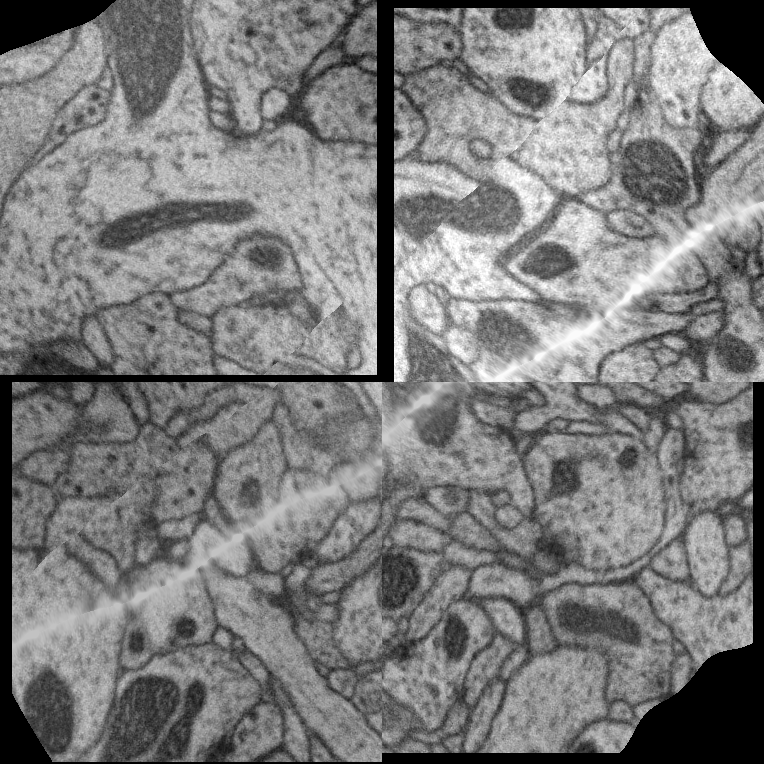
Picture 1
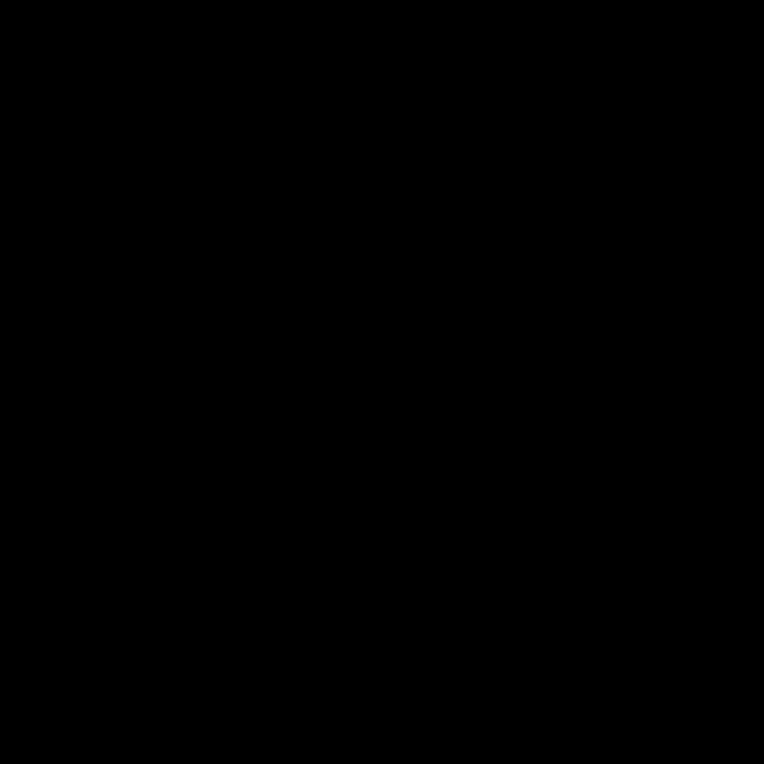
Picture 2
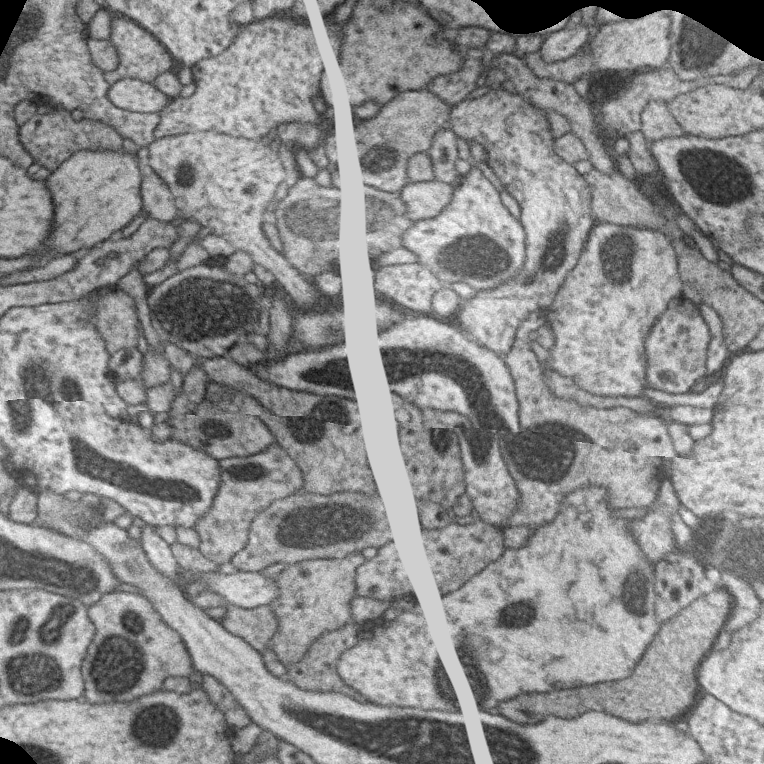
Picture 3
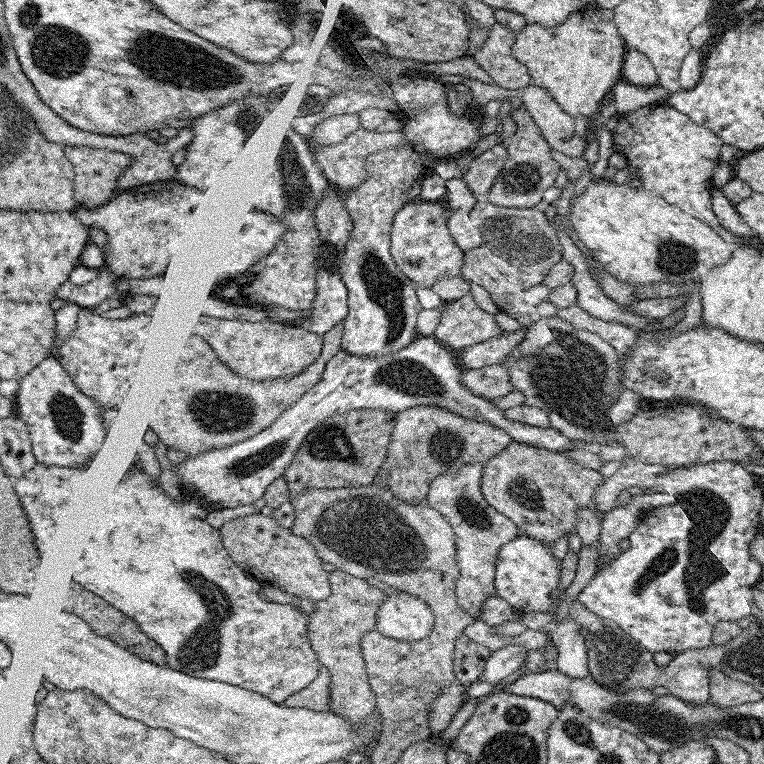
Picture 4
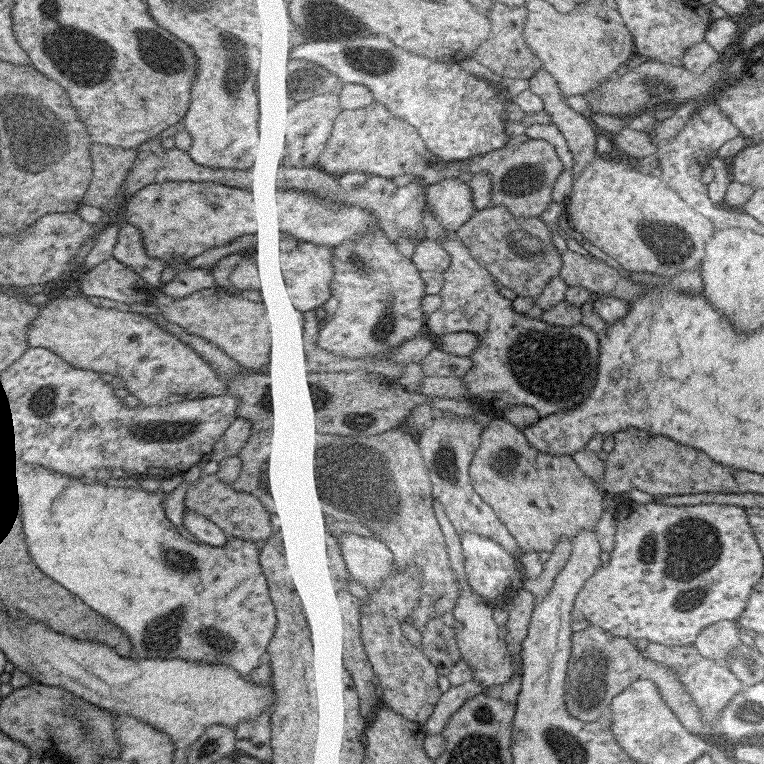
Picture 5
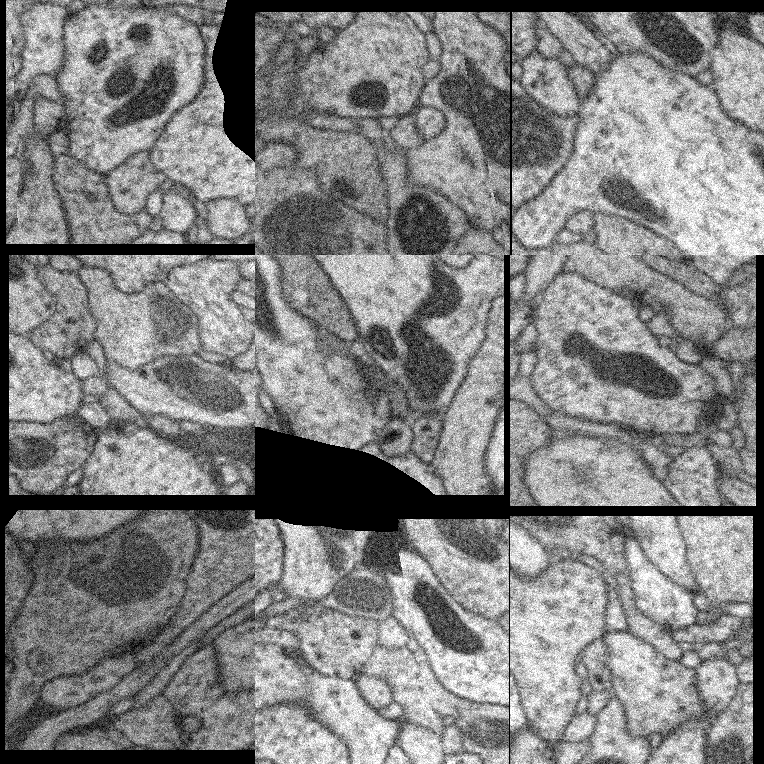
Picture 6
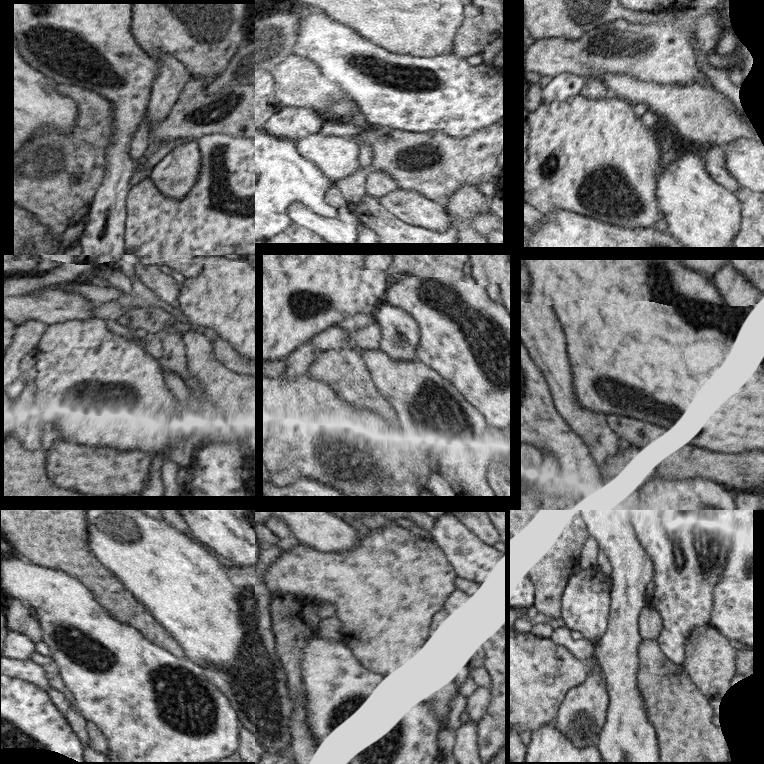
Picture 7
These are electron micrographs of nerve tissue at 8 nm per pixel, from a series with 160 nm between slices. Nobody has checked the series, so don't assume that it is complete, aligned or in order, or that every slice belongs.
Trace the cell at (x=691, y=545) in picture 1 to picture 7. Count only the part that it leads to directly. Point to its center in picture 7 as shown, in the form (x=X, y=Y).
(x=753, y=165)

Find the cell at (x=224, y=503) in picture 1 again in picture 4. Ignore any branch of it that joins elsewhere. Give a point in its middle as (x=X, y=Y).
(x=360, y=529)

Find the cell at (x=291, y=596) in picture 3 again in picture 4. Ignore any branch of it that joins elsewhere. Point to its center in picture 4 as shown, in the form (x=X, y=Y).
(x=340, y=620)

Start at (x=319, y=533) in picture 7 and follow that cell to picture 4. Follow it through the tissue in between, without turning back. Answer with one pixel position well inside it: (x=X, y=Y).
(x=402, y=618)

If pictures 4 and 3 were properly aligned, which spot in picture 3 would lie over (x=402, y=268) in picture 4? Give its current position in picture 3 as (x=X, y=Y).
(x=497, y=268)

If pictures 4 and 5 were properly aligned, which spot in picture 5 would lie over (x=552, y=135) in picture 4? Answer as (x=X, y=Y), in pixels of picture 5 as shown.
(x=561, y=131)

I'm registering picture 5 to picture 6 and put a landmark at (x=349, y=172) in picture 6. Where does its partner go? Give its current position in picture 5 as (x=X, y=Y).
(x=367, y=406)

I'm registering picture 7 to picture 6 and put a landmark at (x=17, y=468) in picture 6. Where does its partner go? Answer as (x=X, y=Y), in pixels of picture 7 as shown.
(x=433, y=175)

